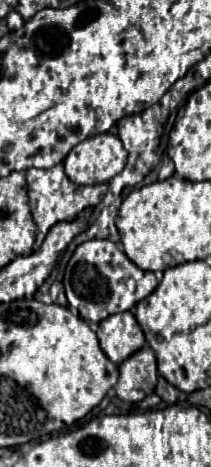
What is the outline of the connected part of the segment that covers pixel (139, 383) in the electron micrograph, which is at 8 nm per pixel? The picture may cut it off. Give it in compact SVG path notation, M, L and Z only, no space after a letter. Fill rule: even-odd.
M144 345L140 351L130 355L130 359L126 359L120 365L120 379L114 391L122 401L138 403L146 395L154 393L156 381L158 381L156 357L154 351L148 345Z

